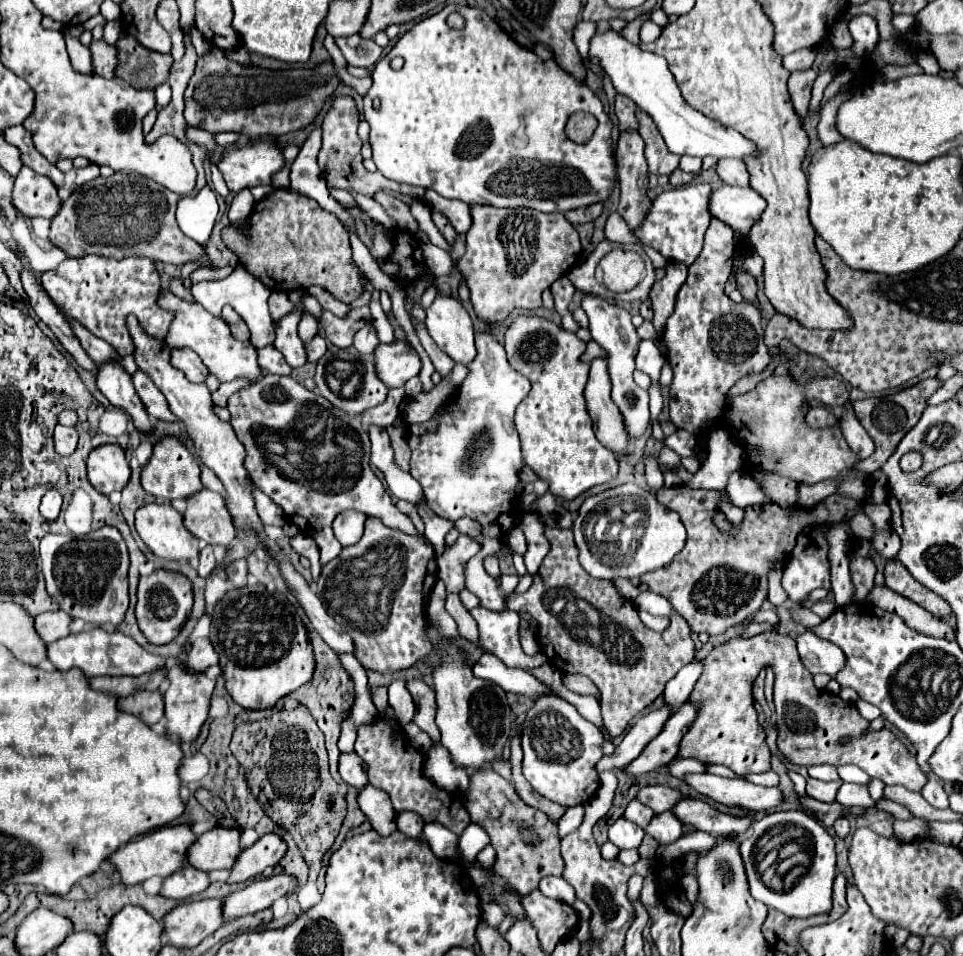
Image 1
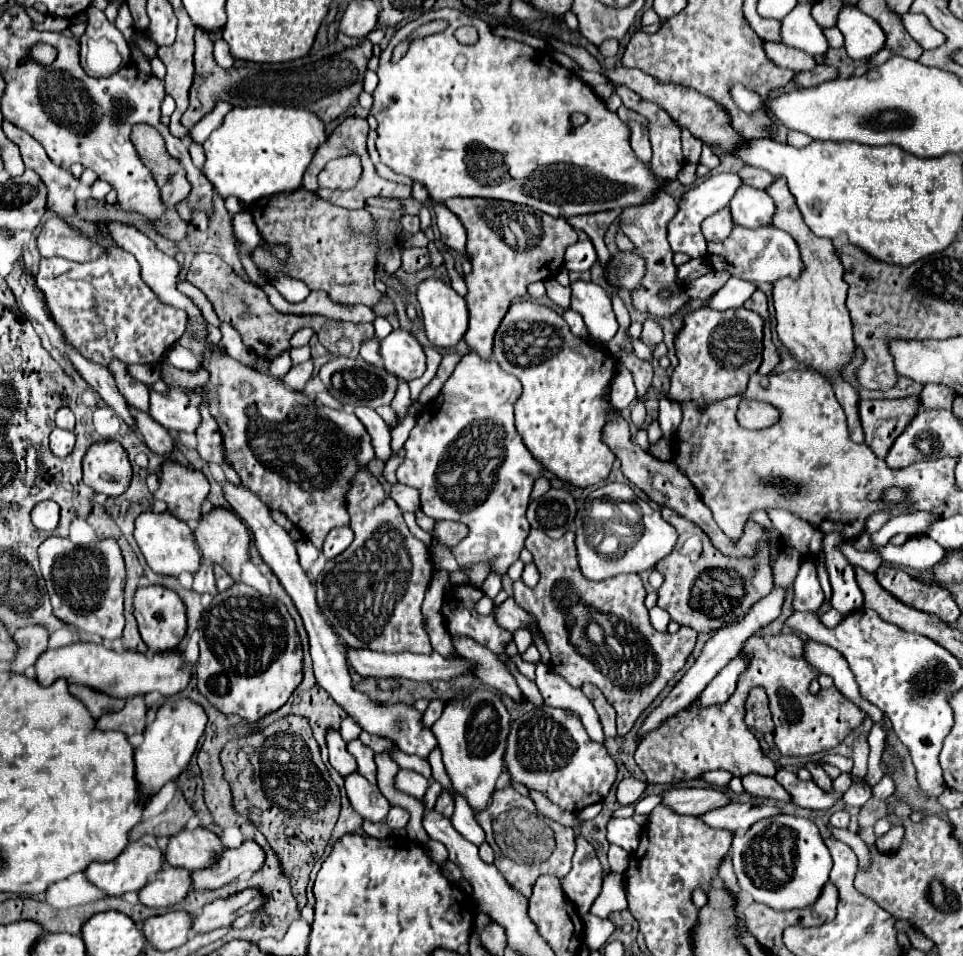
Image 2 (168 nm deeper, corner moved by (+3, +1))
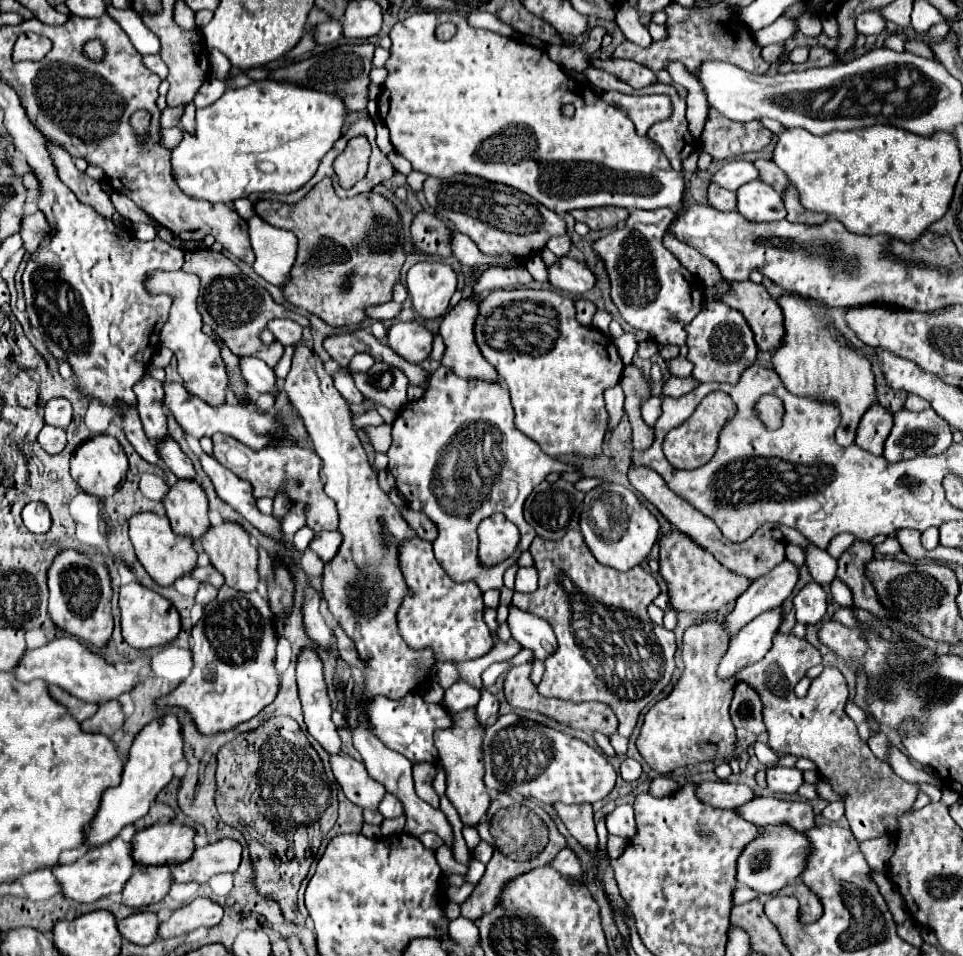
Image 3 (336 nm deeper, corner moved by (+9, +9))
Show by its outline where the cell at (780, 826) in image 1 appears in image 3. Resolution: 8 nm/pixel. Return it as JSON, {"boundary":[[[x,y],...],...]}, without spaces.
{"boundary":[[[763,826],[763,836],[753,840],[739,858],[737,880],[743,886],[757,890],[759,894],[773,894],[787,886],[789,880],[799,878],[803,864],[807,862],[807,838],[801,832],[791,832],[791,828],[783,826]]]}

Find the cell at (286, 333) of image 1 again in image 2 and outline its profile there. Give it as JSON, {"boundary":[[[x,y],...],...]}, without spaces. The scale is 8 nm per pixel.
{"boundary":[[[285,350],[285,352],[281,352],[277,358],[271,360],[269,372],[271,372],[273,376],[283,378],[283,376],[289,372],[289,368],[291,368],[291,356],[289,356],[289,352],[291,352],[291,350]]]}

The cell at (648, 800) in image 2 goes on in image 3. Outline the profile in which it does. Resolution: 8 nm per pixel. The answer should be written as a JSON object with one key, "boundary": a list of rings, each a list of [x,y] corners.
{"boundary":[[[659,776],[659,778],[655,778],[651,782],[651,790],[649,792],[655,794],[655,796],[667,796],[667,794],[673,794],[677,788],[679,788],[679,784],[673,778]]]}

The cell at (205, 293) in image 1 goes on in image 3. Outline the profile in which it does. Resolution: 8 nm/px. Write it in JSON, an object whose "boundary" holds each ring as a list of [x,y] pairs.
{"boundary":[[[251,356],[241,358],[241,372],[243,372],[243,378],[247,380],[249,388],[255,390],[257,394],[267,392],[267,394],[273,394],[275,398],[281,396],[281,390],[277,388],[277,376],[275,376],[273,368],[263,364],[263,360],[251,358]]]}

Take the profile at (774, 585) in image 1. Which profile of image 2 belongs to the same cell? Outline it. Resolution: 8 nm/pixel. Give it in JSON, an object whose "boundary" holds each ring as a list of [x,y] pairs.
{"boundary":[[[795,548],[781,550],[777,560],[771,564],[775,588],[789,588],[797,576],[799,564],[801,564],[801,554]]]}

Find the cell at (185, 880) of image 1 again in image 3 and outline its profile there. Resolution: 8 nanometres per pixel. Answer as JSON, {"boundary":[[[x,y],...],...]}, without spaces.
{"boundary":[[[135,866],[131,878],[123,886],[123,904],[129,908],[145,908],[157,904],[165,898],[171,886],[171,870],[169,866],[143,868]]]}

